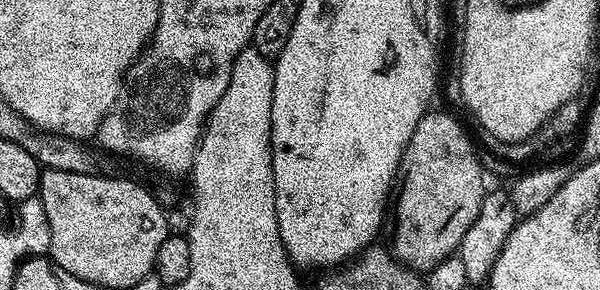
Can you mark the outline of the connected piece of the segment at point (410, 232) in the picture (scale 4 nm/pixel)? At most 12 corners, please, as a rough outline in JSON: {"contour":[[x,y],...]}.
{"contour":[[454,115],[418,120],[390,206],[417,272],[459,251],[486,193]]}

